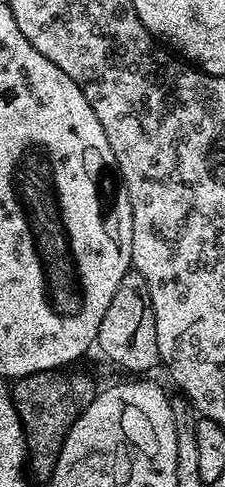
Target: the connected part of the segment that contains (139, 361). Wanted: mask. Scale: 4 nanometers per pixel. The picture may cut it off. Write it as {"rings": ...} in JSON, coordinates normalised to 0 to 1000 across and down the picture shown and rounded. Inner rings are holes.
{"rings":[[[596,552],[538,569],[538,585],[520,585],[520,602],[502,602],[502,618],[484,618],[467,651],[449,651],[431,713],[436,719],[458,719],[458,729],[484,743],[516,745],[564,762],[671,762],[689,752],[711,752],[698,667],[680,651],[662,585],[644,569],[627,569],[627,561]]]}

